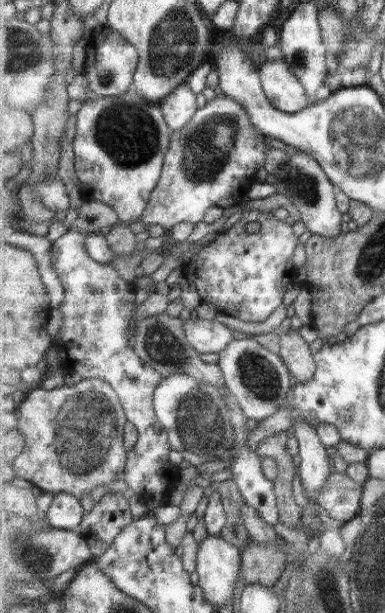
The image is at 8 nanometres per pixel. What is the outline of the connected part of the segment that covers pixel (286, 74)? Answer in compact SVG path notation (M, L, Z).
M285 60L267 62L261 68L261 73L266 92L278 108L295 113L312 105L308 87Z

